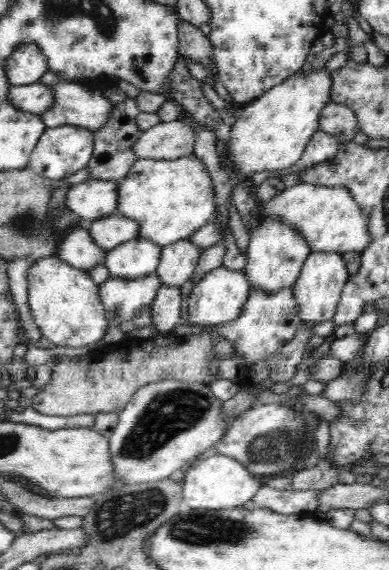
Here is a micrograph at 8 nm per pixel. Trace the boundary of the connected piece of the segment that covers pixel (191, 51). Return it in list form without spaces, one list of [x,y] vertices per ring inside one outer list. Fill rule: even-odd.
[[[179,17],[178,22],[178,51],[188,61],[201,63],[208,75],[204,81],[213,85],[211,77],[217,75],[217,69],[211,55],[211,43],[208,36],[202,34],[198,27],[191,23],[182,21]]]

